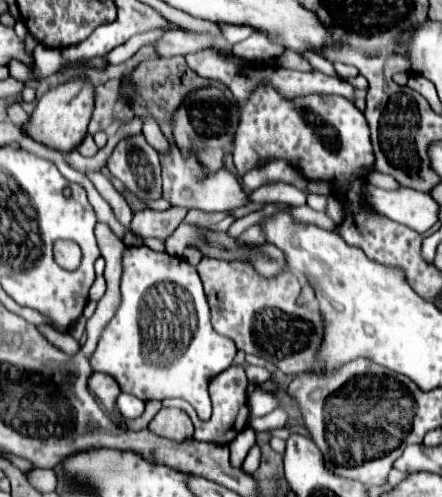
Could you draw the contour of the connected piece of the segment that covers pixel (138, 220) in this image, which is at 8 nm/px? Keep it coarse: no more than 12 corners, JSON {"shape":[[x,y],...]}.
{"shape":[[186,208],[136,212],[130,230],[140,238],[166,240]]}

